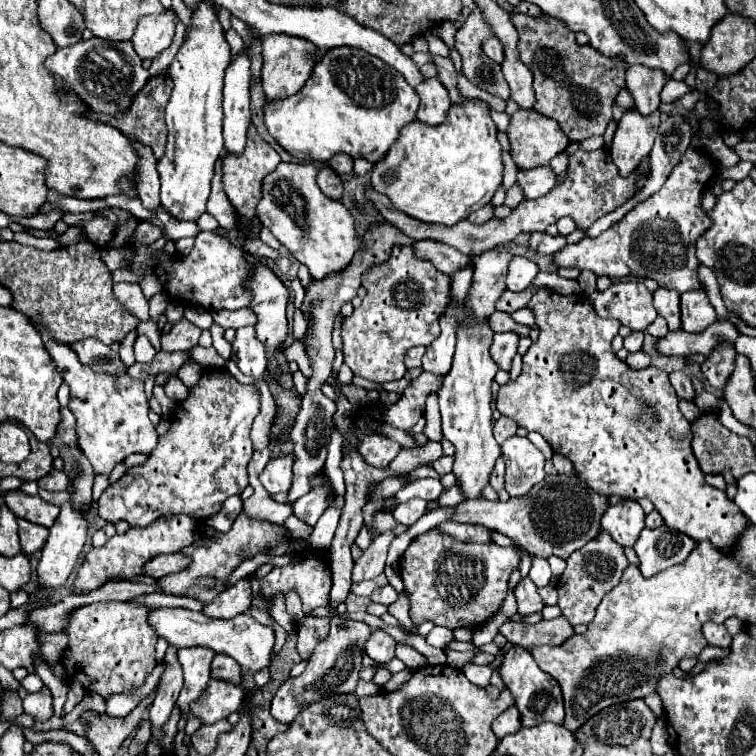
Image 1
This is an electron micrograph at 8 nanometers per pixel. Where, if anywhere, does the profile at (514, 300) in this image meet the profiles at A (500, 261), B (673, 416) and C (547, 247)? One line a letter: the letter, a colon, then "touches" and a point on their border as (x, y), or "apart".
A: touches (498, 299)
B: touches (531, 296)
C: apart

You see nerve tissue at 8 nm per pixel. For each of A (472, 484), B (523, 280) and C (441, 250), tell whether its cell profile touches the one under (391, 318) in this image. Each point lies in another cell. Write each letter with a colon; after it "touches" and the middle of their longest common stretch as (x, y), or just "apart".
A: touches (449, 292)
B: apart
C: touches (428, 261)

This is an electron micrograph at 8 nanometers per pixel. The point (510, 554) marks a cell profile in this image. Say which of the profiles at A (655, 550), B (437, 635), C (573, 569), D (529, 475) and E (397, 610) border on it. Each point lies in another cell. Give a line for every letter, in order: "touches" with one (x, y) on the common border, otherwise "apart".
A: apart
B: touches (444, 626)
C: apart
D: apart
E: touches (409, 607)

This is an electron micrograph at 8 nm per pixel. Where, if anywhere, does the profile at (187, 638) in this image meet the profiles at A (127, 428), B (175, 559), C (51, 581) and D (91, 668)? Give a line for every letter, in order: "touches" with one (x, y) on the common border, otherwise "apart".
A: apart
B: apart
C: apart
D: touches (150, 624)

